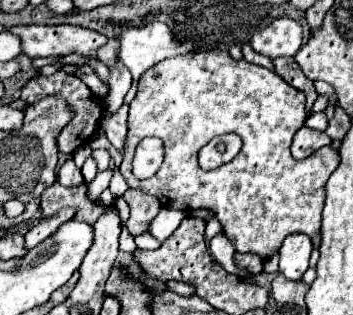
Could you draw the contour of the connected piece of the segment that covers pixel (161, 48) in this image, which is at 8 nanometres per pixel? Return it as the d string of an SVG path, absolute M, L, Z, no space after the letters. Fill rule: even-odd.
M150 22L142 28L126 28L120 34L120 52L118 60L132 72L132 87L124 98L124 102L130 102L137 93L138 80L140 76L158 64L164 58L178 56L184 52L190 52L190 44L178 44L162 22Z

